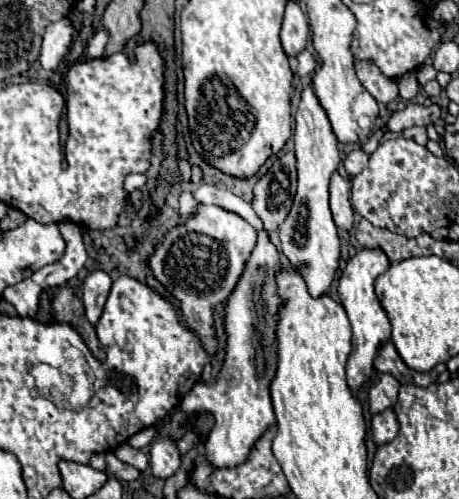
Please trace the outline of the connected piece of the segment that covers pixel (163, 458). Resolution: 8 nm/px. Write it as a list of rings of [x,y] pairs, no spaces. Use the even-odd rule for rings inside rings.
[[[156,439],[152,443],[150,467],[158,479],[168,479],[180,469],[180,455],[172,439]]]

